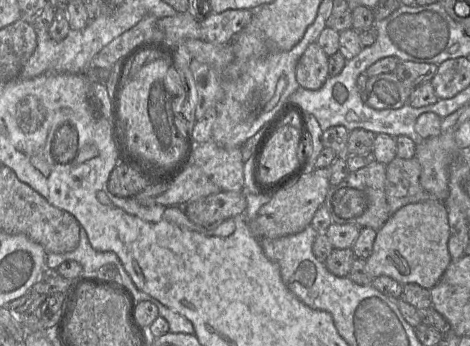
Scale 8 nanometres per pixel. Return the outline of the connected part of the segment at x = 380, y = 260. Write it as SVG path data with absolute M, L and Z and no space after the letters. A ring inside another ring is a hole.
M425 201L403 206L377 231L372 254L365 267L373 277L387 276L401 285L417 284L432 289L452 259L448 251L449 223L443 202Z

